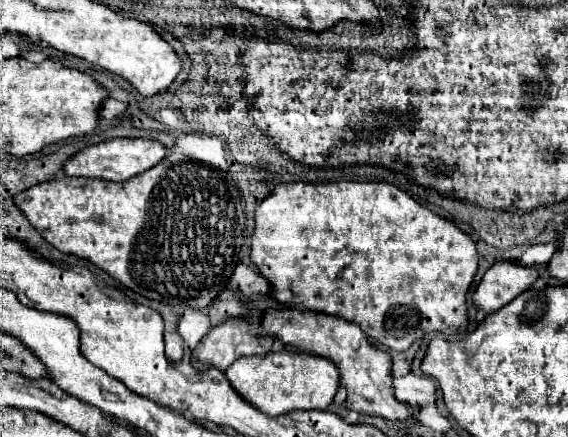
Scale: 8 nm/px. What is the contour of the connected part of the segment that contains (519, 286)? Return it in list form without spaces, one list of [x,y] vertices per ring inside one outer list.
[[[501,260],[485,272],[473,294],[473,302],[487,314],[495,312],[525,292],[537,278],[539,274],[535,268],[521,266],[515,260]]]

